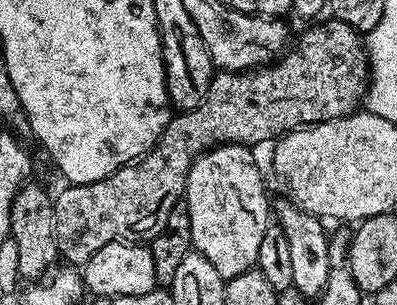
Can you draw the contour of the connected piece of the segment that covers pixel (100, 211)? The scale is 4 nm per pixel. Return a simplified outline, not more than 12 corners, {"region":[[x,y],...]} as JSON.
{"region":[[325,19],[214,71],[139,162],[53,202],[60,259],[150,242],[194,160],[358,111],[366,41]]}

